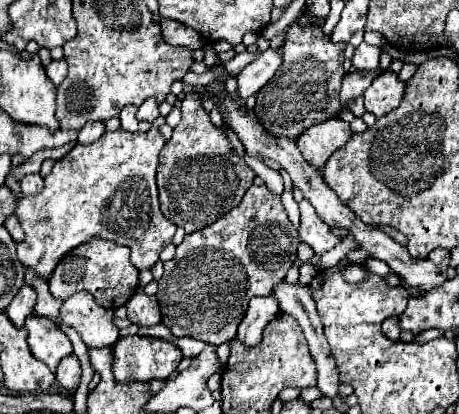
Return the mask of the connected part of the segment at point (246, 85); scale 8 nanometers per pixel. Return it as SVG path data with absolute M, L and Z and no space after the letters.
M267 49L255 61L251 61L239 75L237 75L237 95L239 99L247 99L257 95L257 91L273 77L273 73L281 65L281 51Z

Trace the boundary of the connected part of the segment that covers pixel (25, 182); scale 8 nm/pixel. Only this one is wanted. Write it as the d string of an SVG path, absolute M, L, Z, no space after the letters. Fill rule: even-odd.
M35 173L35 175L25 175L19 185L21 185L21 191L23 191L25 197L37 195L37 193L41 193L41 189L43 189L43 177L41 177L39 173Z

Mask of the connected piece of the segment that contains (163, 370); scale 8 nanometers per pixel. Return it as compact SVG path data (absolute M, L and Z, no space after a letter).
M127 335L121 337L115 343L113 351L113 377L119 383L135 383L135 381L151 381L151 379L161 379L165 381L179 365L183 359L181 351L163 339L155 337L141 337L141 335Z

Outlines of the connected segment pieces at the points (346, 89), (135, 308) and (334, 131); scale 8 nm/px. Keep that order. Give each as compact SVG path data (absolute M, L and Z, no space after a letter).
M353 71L353 73L347 73L347 75L343 77L343 87L341 87L341 111L339 111L335 117L341 117L341 113L347 111L347 101L349 101L349 99L363 95L363 91L371 85L371 81L373 81L375 75L377 75L377 71L373 71L373 73Z
M141 289L133 293L127 307L127 319L139 327L149 327L161 323L161 311L155 297L145 295Z
M329 119L309 129L297 139L297 145L303 157L313 165L325 165L325 161L335 153L335 149L343 147L353 137L349 123L343 119Z

